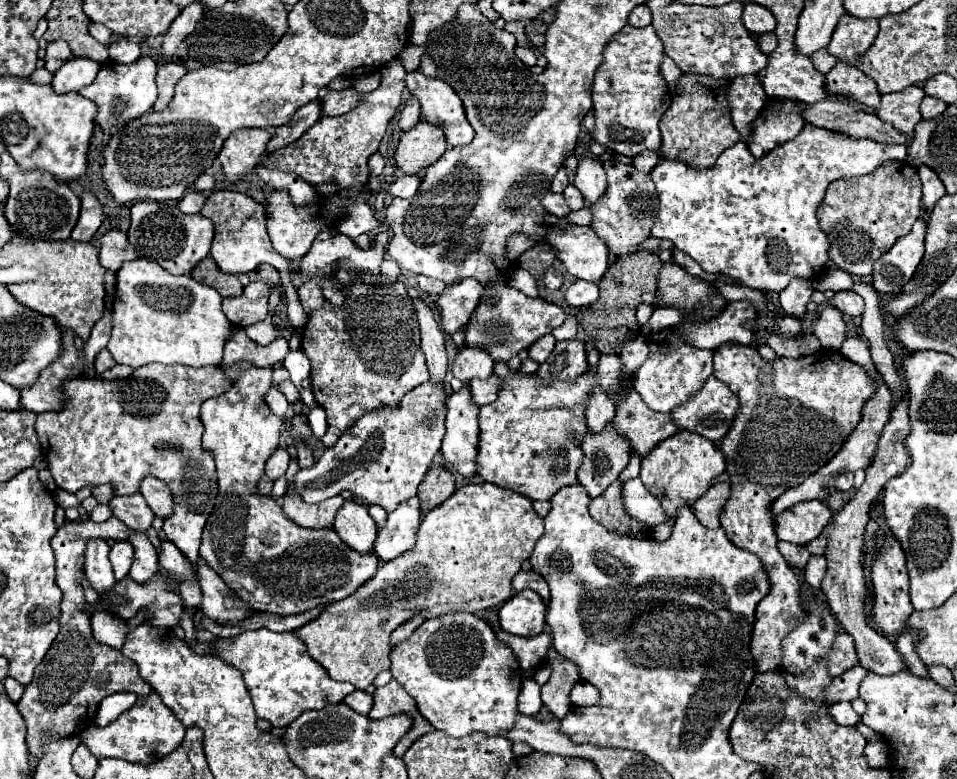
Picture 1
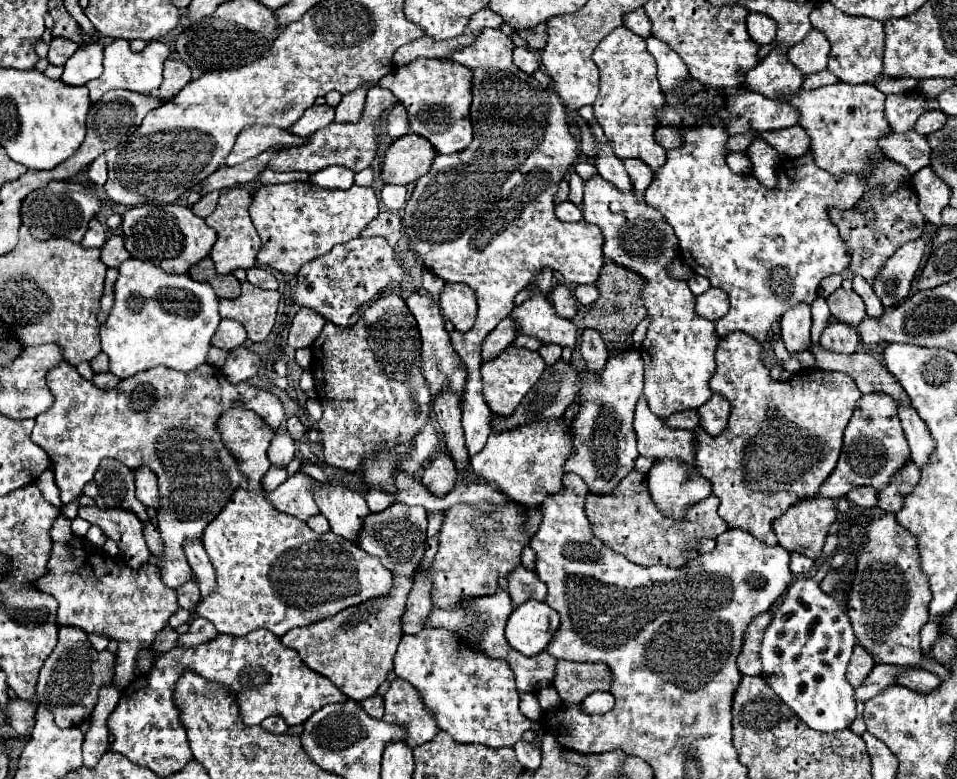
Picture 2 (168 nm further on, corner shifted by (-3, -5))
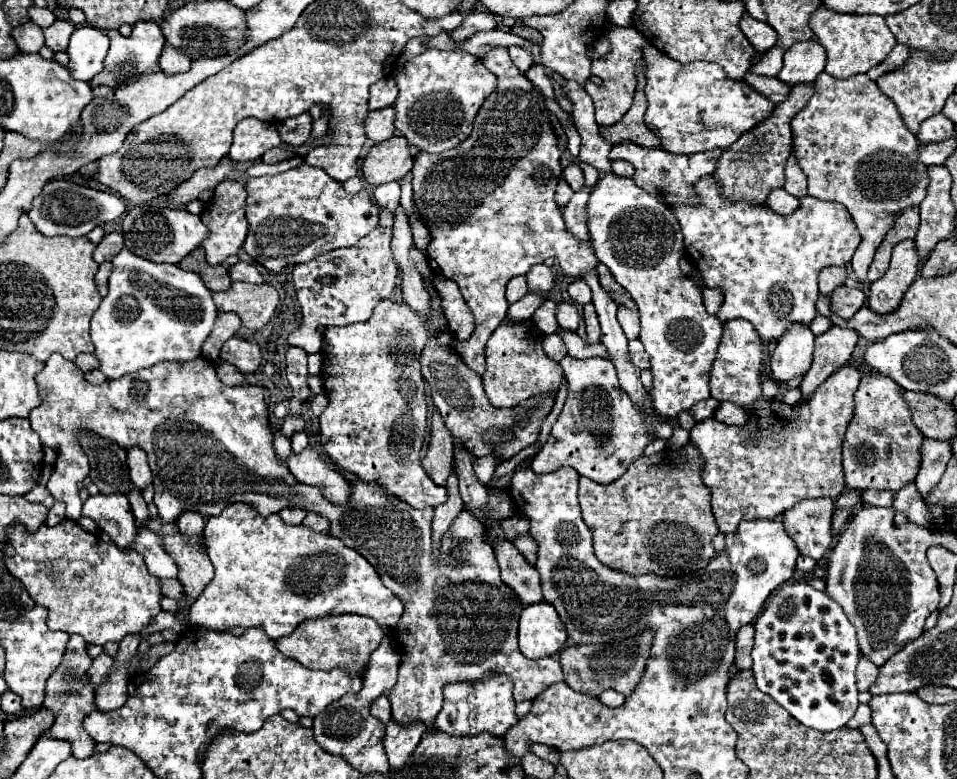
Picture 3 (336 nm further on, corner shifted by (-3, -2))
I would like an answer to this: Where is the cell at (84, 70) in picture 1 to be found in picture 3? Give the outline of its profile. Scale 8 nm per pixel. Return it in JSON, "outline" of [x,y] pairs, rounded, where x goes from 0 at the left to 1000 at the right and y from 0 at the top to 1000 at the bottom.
{"outline":[[[82,33],[73,46],[73,92],[79,103],[96,103],[109,87],[109,74],[113,69],[115,49],[109,39],[98,33]]]}

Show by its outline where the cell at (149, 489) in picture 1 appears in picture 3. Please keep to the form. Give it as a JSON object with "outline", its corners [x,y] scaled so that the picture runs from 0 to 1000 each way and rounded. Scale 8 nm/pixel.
{"outline":[[[138,573],[132,578],[134,580],[134,603],[136,603],[136,616],[142,626],[150,629],[153,624],[159,621],[159,606],[153,591],[153,580],[146,573]]]}

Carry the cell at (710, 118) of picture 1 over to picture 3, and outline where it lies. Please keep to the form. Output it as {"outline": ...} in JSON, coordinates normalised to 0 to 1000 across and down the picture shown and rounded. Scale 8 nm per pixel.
{"outline":[[[667,86],[665,92],[667,103],[666,114],[662,122],[662,134],[658,136],[658,141],[652,146],[652,151],[639,162],[625,162],[627,175],[635,182],[635,185],[646,185],[646,182],[662,182],[667,187],[675,187],[675,190],[688,190],[690,180],[688,175],[677,167],[677,162],[673,159],[673,146],[676,139],[676,128],[673,118],[675,109],[674,90]]]}

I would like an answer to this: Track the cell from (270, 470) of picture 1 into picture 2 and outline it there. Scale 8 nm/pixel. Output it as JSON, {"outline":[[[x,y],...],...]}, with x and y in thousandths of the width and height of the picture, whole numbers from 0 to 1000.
{"outline":[[[290,556],[280,576],[280,589],[286,599],[299,599],[307,587],[307,566],[299,556]]]}

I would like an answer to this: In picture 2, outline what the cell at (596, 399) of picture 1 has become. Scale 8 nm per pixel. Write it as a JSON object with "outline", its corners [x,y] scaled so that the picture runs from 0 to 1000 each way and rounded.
{"outline":[[[610,422],[606,433],[606,453],[608,453],[608,461],[612,463],[614,476],[621,481],[627,481],[635,463],[635,451],[625,425]]]}

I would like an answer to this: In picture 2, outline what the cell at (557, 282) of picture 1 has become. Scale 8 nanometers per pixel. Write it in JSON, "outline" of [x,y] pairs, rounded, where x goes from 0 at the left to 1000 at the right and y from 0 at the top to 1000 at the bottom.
{"outline":[[[583,366],[577,371],[577,392],[589,409],[598,409],[602,404],[602,384],[598,384],[598,376],[591,366]]]}

